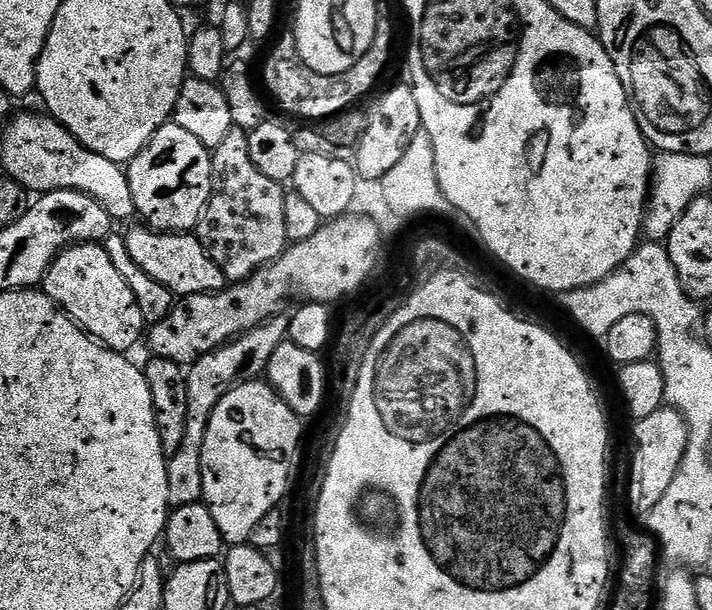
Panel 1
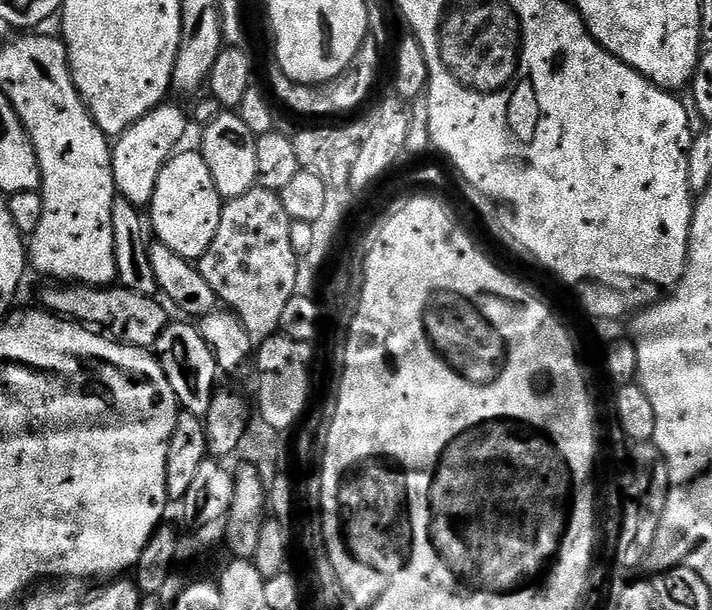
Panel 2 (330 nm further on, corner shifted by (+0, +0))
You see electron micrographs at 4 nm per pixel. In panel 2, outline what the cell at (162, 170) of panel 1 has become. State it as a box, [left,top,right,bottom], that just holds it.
[150,151,224,262]

